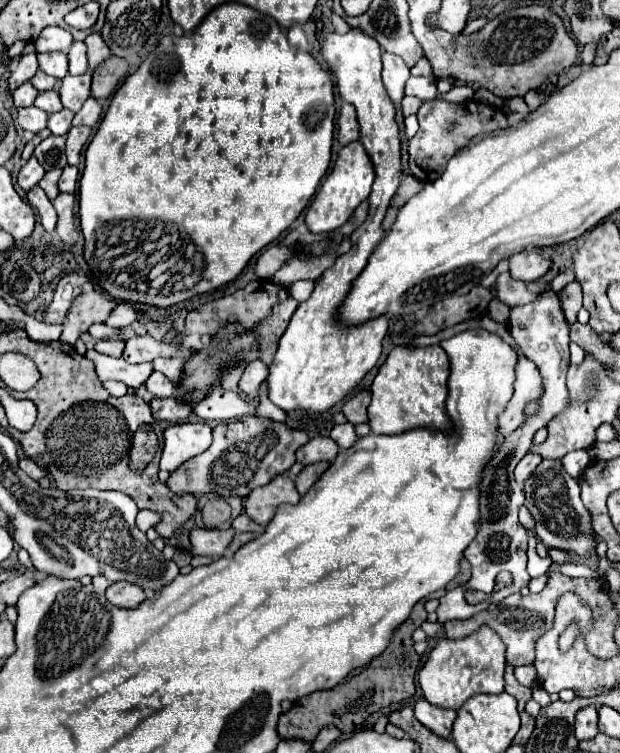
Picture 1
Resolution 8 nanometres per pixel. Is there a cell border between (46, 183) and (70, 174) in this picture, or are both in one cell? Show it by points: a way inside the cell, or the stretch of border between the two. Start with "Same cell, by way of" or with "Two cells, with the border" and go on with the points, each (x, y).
Two cells, with the border (61, 192), (59, 190), (58, 185), (60, 177), (63, 173), (63, 169)

